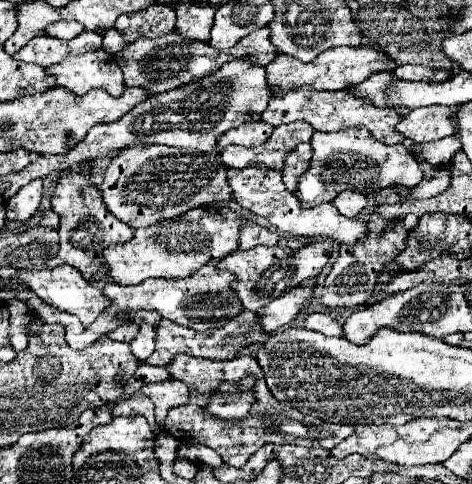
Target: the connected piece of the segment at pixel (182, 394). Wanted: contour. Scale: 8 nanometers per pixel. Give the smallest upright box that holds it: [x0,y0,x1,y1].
[140,379,188,423]

